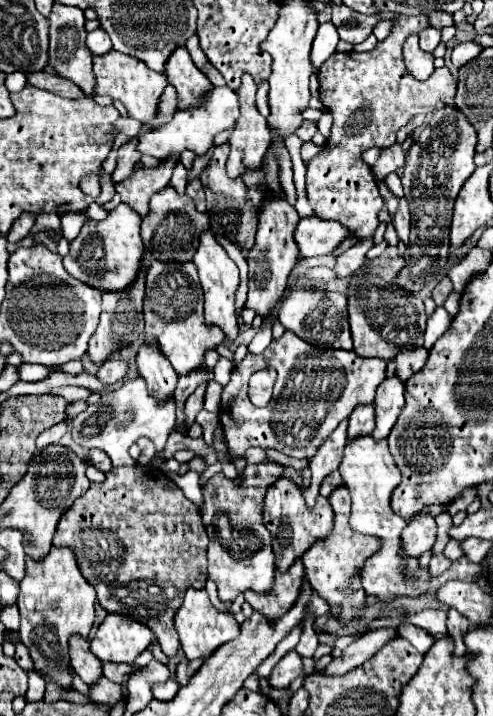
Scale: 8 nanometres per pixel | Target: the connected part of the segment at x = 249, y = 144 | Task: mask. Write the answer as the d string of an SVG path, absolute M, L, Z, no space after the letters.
M242 76L242 86L238 90L238 100L240 100L240 118L236 122L236 128L232 130L232 136L230 136L230 156L228 156L228 162L226 162L226 172L228 172L228 178L242 178L246 172L258 168L262 164L262 158L270 146L270 138L272 138L272 132L268 130L268 124L266 124L266 118L260 116L260 112L256 110L256 82L252 80L252 76Z

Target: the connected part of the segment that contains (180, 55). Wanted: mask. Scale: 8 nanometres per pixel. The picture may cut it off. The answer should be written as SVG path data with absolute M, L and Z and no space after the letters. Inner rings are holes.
M178 48L166 68L168 82L178 90L178 108L188 110L204 104L206 94L214 88L210 80L192 64L186 48Z

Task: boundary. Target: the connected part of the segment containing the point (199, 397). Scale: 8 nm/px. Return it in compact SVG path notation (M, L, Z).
M208 382L200 384L200 386L198 386L198 390L196 390L188 400L186 400L186 408L184 408L184 412L186 412L186 426L192 426L192 422L194 422L196 414L204 408L204 394L206 394L206 386L208 386Z

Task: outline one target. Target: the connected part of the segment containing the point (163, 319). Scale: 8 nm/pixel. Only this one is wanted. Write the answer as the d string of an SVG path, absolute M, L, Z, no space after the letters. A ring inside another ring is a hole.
M152 262L146 274L144 296L144 320L146 342L156 342L160 352L170 360L178 376L186 376L194 370L206 368L204 352L216 350L224 342L220 328L208 328L202 318L202 288L194 262L188 264L164 264Z

